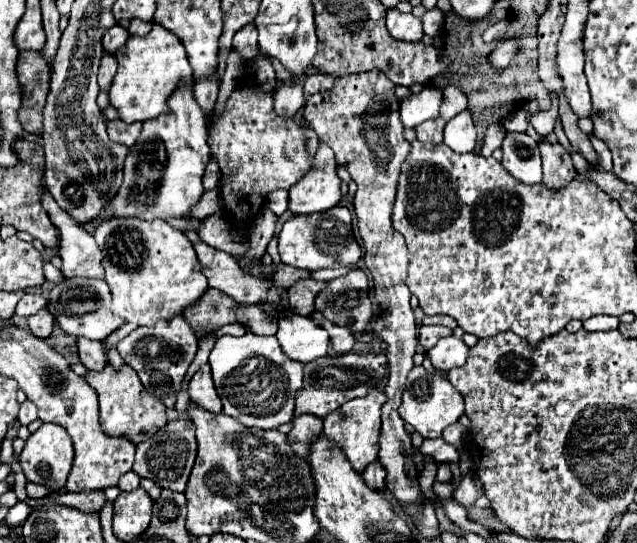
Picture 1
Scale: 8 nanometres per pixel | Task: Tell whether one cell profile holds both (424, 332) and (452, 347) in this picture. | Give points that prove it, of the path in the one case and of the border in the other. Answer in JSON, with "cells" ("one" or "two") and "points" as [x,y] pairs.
{"cells":"two","points":[[427,351],[429,351],[429,349],[432,349],[442,338],[450,337],[453,334]]}

